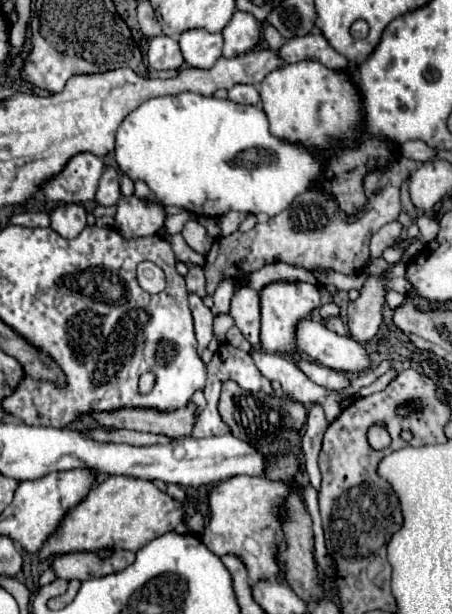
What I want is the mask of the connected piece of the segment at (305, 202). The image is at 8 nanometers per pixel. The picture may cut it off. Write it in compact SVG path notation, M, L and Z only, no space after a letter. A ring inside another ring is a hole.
M313 188L299 194L287 210L269 218L267 222L257 222L249 232L235 232L227 238L217 238L211 252L205 256L207 290L215 292L215 286L225 278L241 280L249 272L261 268L267 262L283 260L305 270L313 268L333 268L343 274L357 272L369 258L371 230L365 226L365 218L349 218L339 210L339 202L333 194Z

